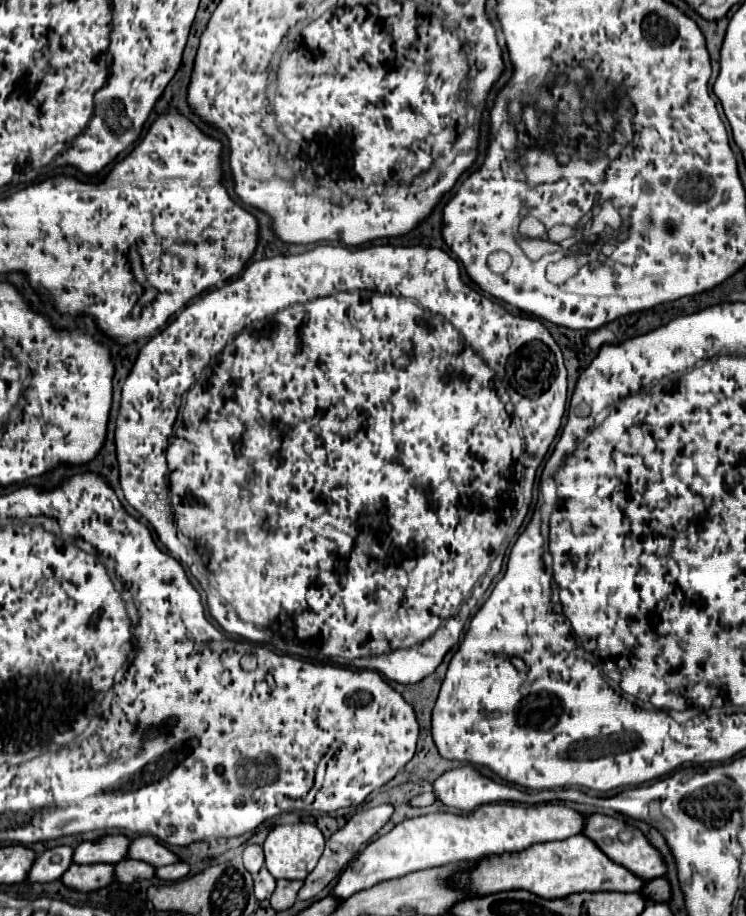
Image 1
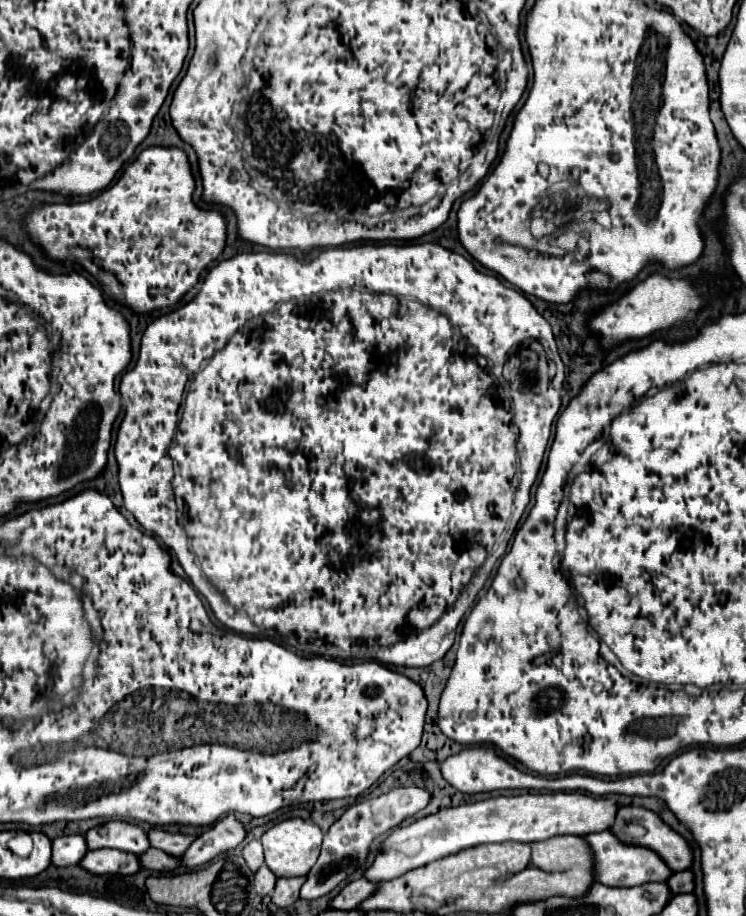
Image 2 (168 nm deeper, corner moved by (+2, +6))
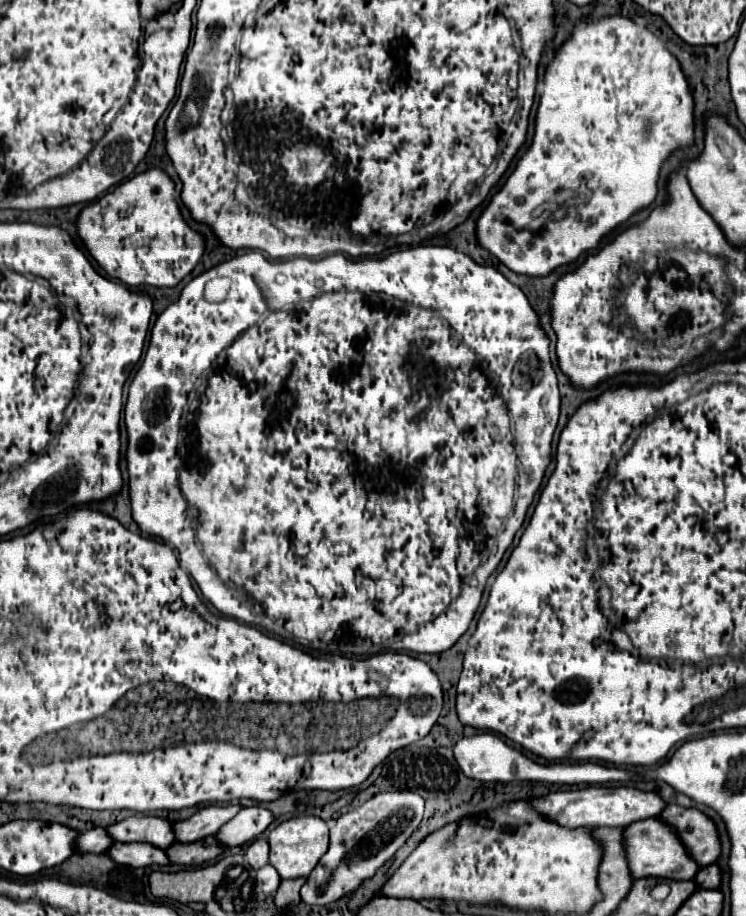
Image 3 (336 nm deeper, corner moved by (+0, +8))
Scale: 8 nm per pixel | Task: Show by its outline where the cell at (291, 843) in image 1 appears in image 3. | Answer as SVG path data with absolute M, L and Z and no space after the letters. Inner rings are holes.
M296 816L278 824L270 832L270 864L282 878L310 876L318 860L328 850L328 824L316 816Z

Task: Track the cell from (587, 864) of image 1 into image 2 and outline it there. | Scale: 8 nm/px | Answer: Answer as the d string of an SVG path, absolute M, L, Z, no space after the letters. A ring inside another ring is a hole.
M596 832L584 836L588 840L588 846L592 848L594 864L592 864L592 876L596 876L596 882L606 886L642 886L646 882L666 882L666 878L672 874L672 870L660 860L656 852L650 852L642 846L626 846L622 844L612 832Z

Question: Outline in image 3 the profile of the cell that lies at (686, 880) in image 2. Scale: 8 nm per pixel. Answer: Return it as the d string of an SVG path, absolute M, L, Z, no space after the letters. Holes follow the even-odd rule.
M716 864L704 866L704 868L700 868L700 872L696 874L694 880L696 880L696 884L700 888L718 888L720 880L722 880L722 872L720 872L720 868Z

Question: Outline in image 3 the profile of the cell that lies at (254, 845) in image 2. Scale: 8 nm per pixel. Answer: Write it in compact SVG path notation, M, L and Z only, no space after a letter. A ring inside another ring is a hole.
M256 838L248 850L246 850L246 856L248 856L248 862L254 870L262 868L264 864L268 864L268 842L264 838Z

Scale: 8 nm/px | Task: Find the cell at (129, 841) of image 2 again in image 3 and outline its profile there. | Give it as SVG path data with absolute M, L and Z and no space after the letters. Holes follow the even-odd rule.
M130 816L108 826L106 832L114 842L150 842L164 850L176 842L172 824L156 816Z

